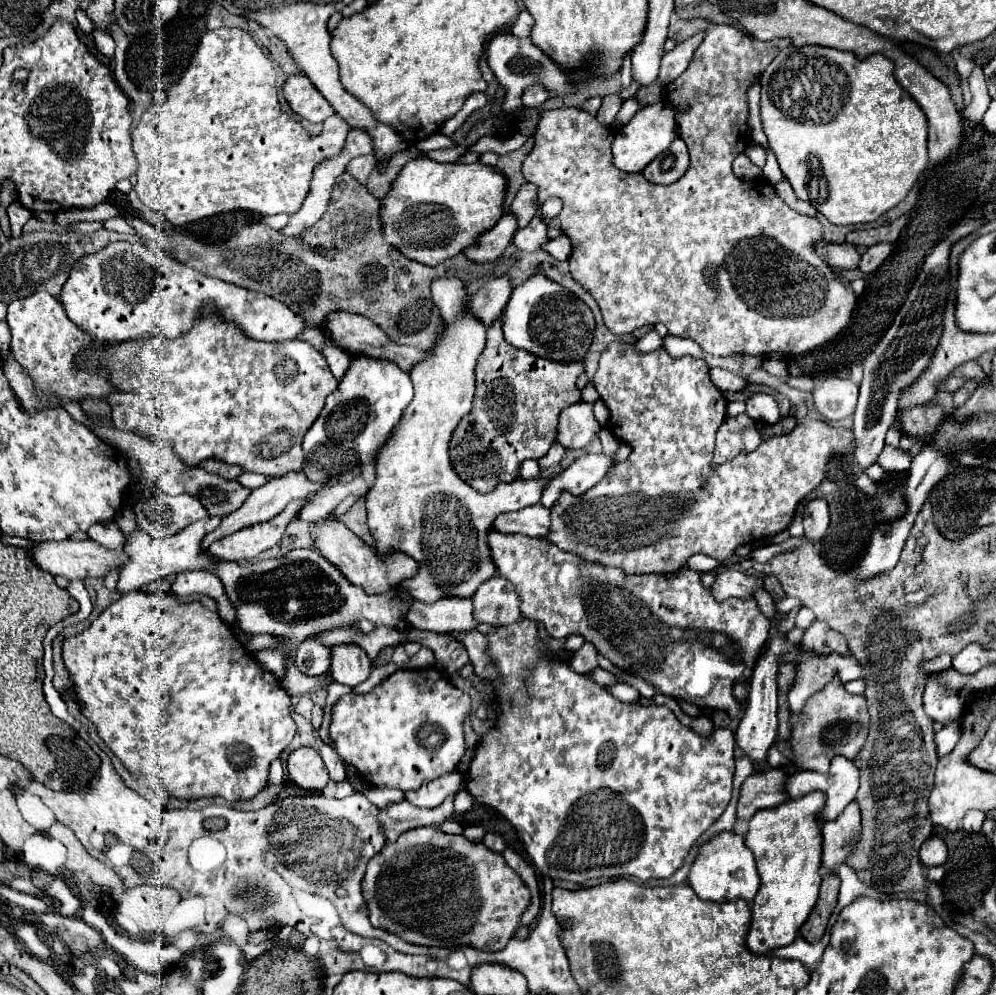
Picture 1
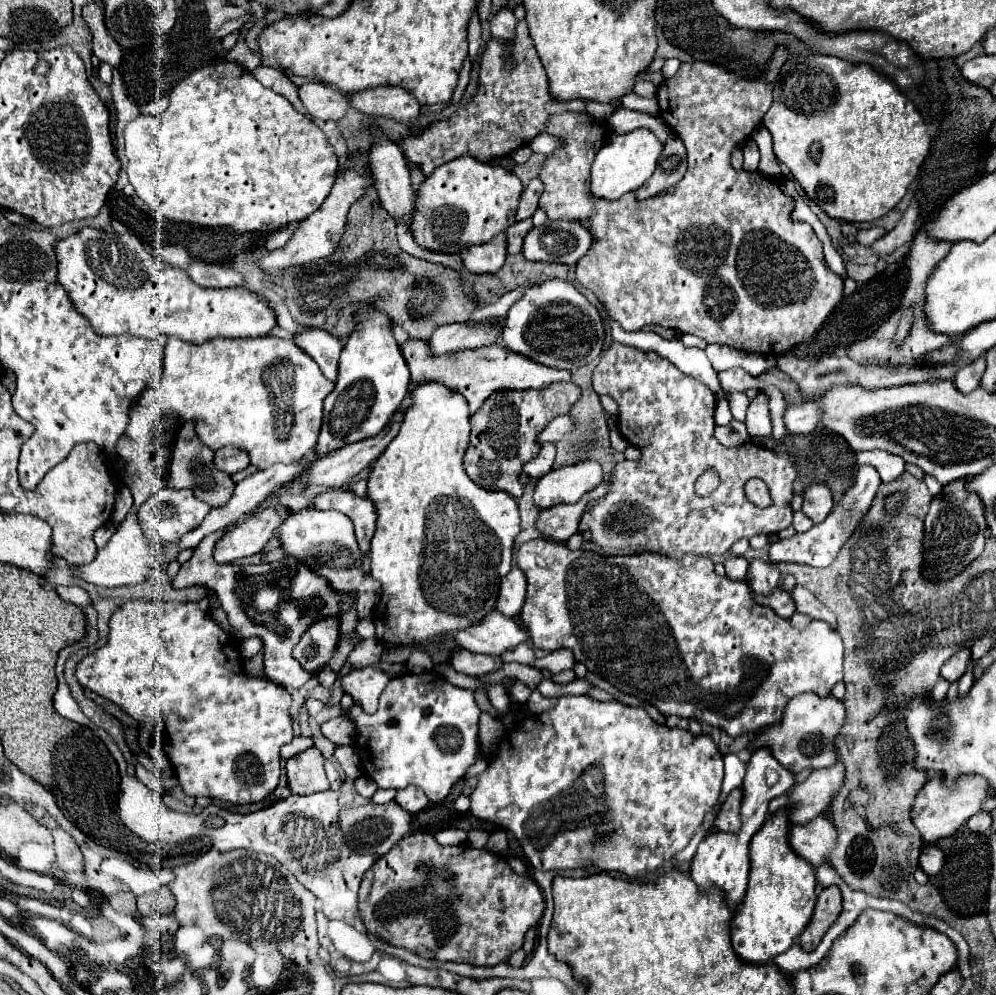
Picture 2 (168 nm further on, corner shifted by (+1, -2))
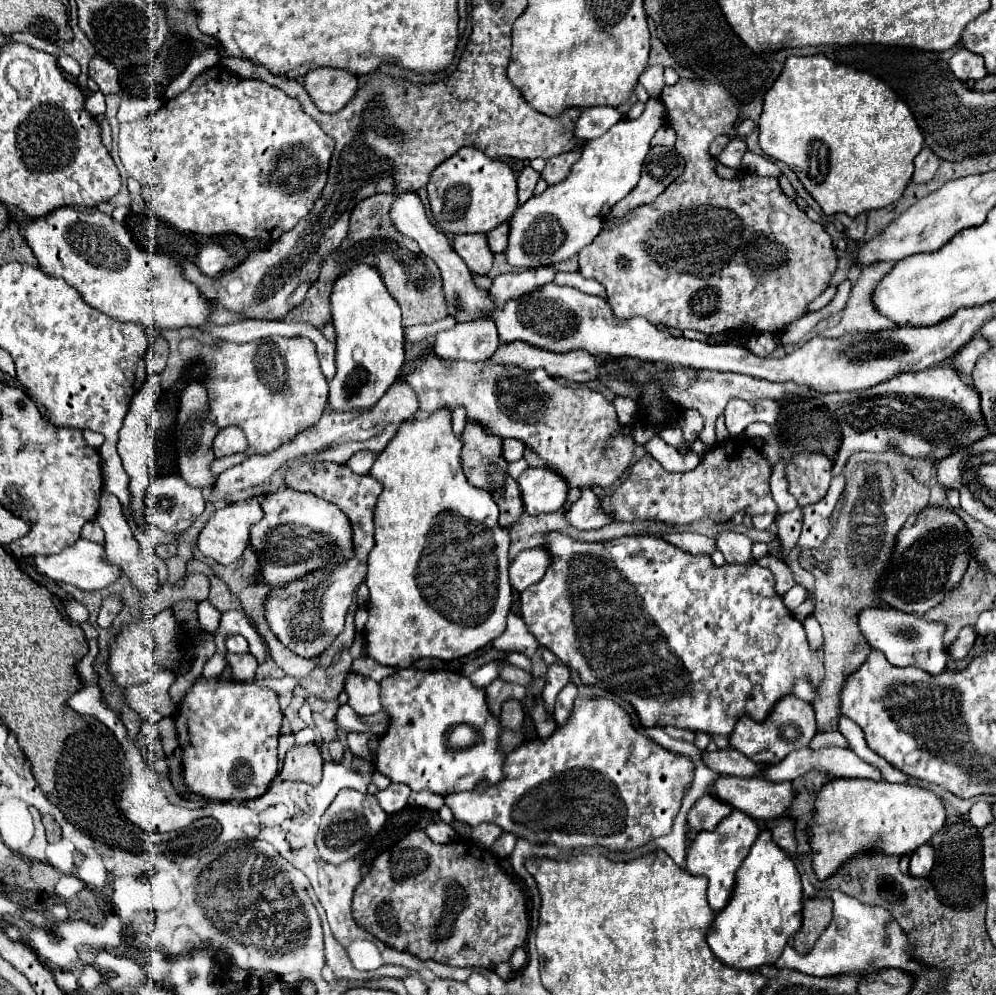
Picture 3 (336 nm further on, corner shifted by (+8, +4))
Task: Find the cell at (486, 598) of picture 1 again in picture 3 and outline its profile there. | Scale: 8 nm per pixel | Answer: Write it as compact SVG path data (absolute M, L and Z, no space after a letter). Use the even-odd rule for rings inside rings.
M543 547L521 551L513 559L513 563L509 565L509 577L511 577L513 589L521 593L529 585L533 585L539 579L543 579L547 567L551 565L551 559L553 559L553 555Z

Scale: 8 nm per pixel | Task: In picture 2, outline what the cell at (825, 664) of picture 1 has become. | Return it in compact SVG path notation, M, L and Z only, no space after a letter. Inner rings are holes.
M538 537L538 539L526 541L524 545L520 545L520 547L516 547L516 549L514 549L514 565L516 565L520 571L524 571L524 573L526 573L526 581L528 581L526 603L524 603L524 607L522 607L520 617L522 617L524 627L528 629L528 635L532 637L532 643L534 643L538 649L546 649L546 651L554 651L554 649L560 649L560 647L568 647L568 649L572 649L572 651L574 651L576 661L582 661L582 663L584 663L590 671L594 671L594 673L598 671L598 673L600 673L602 677L606 677L612 685L616 685L620 691L624 691L624 693L628 693L628 695L636 695L636 697L640 697L640 699L644 699L644 701L648 701L648 703L656 705L656 707L658 707L664 715L678 715L678 717L686 717L686 719L696 717L698 721L704 721L704 723L708 723L708 725L720 727L720 729L724 729L728 735L738 737L738 735L742 735L742 733L748 733L748 731L758 731L758 729L762 729L762 727L766 727L766 725L772 725L774 721L778 723L778 721L782 719L784 709L786 709L786 705L788 705L788 701L790 701L792 697L796 697L796 695L800 695L800 693L816 693L818 697L828 697L828 695L830 695L830 691L832 691L832 687L834 687L838 681L842 681L842 651L844 651L844 647L842 647L842 639L840 639L838 631L830 629L830 625L826 625L824 621L812 621L812 623L808 623L808 625L806 625L806 629L804 629L804 631L794 629L794 627L790 625L790 621L780 619L780 617L778 617L778 615L776 615L770 607L762 607L762 605L758 605L758 603L750 601L750 591L748 591L748 585L746 585L744 581L732 581L732 579L728 579L728 577L718 577L718 575L714 573L714 563L712 563L712 559L708 559L708 557L684 557L682 561L674 561L674 559L670 559L670 557L654 557L654 555L648 555L648 553L644 553L644 555L614 555L614 557L602 557L602 555L592 553L592 551L586 551L586 549L568 551L564 543L550 541L550 539L546 539L546 537Z

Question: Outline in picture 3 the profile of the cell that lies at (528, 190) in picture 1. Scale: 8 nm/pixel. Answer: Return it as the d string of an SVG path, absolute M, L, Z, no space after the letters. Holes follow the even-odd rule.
M529 165L519 173L519 177L517 177L517 183L519 183L519 205L523 205L527 199L533 197L537 181L539 181L539 173L535 169L531 169Z

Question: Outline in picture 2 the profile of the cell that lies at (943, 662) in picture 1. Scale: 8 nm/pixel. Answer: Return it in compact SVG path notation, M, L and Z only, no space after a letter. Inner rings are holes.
M962 649L958 653L954 653L954 657L950 657L950 661L946 661L940 669L940 675L946 679L946 681L958 681L966 667L970 663L970 649Z

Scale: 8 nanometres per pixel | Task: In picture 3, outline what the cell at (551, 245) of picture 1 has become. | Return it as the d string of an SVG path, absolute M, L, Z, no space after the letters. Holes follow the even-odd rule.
M651 97L643 115L635 121L623 119L605 135L585 143L581 159L573 165L567 179L549 185L541 195L519 205L509 221L509 243L505 249L507 263L513 267L545 267L567 261L599 235L603 217L615 203L629 195L641 175L643 159L655 131L665 123L665 107Z

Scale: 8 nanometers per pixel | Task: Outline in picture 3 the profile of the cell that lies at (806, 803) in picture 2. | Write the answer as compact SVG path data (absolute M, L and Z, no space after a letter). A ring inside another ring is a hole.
M721 775L715 781L713 795L757 821L783 815L793 801L791 783L773 783L761 777Z

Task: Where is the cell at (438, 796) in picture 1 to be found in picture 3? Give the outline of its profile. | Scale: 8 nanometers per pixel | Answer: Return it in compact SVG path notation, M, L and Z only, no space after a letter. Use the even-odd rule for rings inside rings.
M391 783L387 789L377 791L375 797L377 797L377 801L379 801L379 805L385 813L397 813L405 807L405 803L409 799L409 793L411 793L411 789L407 785Z

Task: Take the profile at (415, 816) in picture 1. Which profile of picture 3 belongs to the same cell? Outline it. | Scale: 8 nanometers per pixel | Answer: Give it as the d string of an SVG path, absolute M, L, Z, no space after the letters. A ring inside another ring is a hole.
M341 789L339 795L333 799L331 807L321 817L319 833L315 839L321 859L327 863L339 865L343 861L357 857L365 849L367 841L371 841L371 837L385 825L385 819L387 819L387 813L379 807L379 803L373 795L369 795L369 793L363 795L355 789Z

